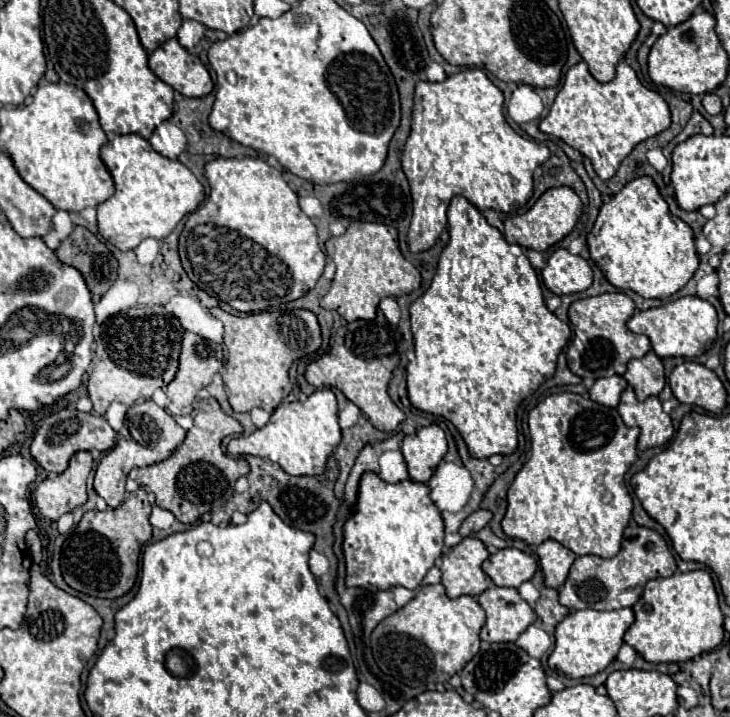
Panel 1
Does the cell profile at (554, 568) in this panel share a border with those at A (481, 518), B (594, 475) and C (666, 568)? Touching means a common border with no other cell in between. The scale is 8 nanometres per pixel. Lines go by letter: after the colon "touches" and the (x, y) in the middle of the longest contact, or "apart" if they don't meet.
A: apart
B: touches (560, 543)
C: touches (567, 574)

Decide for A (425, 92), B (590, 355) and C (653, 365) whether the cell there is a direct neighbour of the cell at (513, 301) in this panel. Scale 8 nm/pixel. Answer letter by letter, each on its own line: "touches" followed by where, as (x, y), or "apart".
A: touches (467, 200)
B: touches (571, 337)
C: apart

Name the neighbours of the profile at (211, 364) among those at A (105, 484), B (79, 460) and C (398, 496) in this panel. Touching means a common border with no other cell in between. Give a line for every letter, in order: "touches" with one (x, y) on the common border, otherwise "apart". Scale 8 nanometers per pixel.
A: touches (169, 413)
B: apart
C: apart

